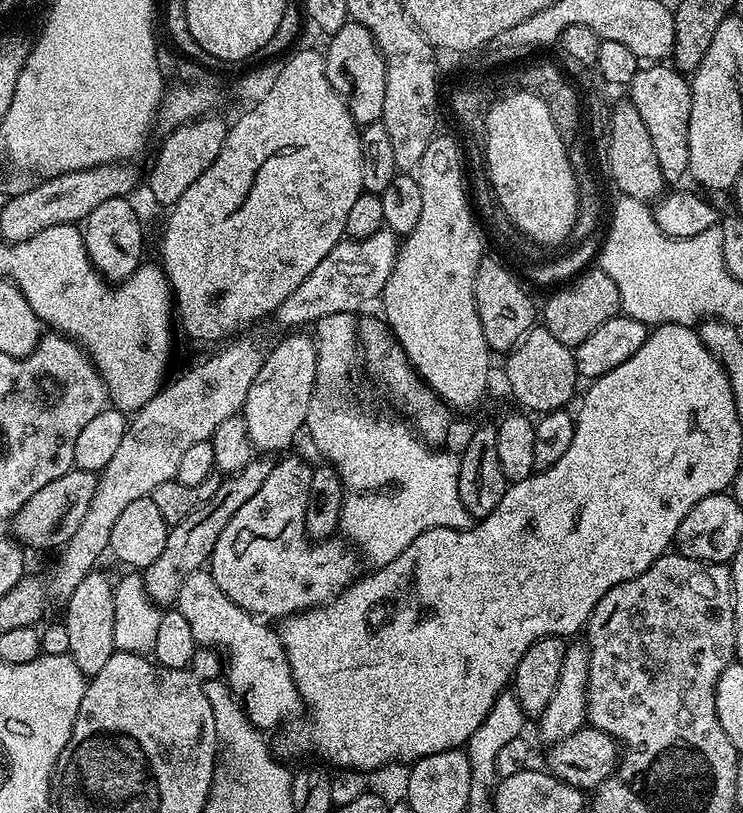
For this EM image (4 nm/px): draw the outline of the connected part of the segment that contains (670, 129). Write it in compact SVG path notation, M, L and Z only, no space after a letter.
M652 62L641 67L627 85L627 99L638 110L646 131L650 133L658 166L662 166L665 181L685 179L690 162L690 106L692 105L692 85L685 73L664 62Z

